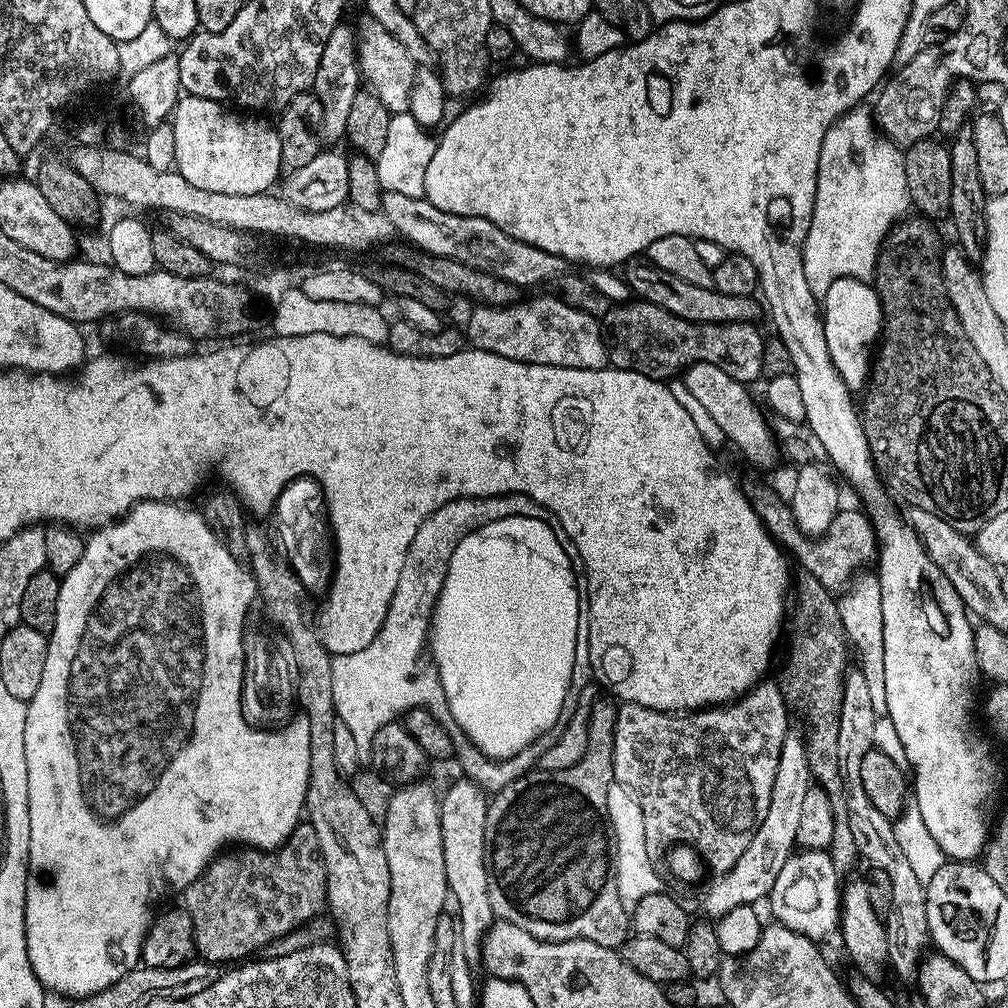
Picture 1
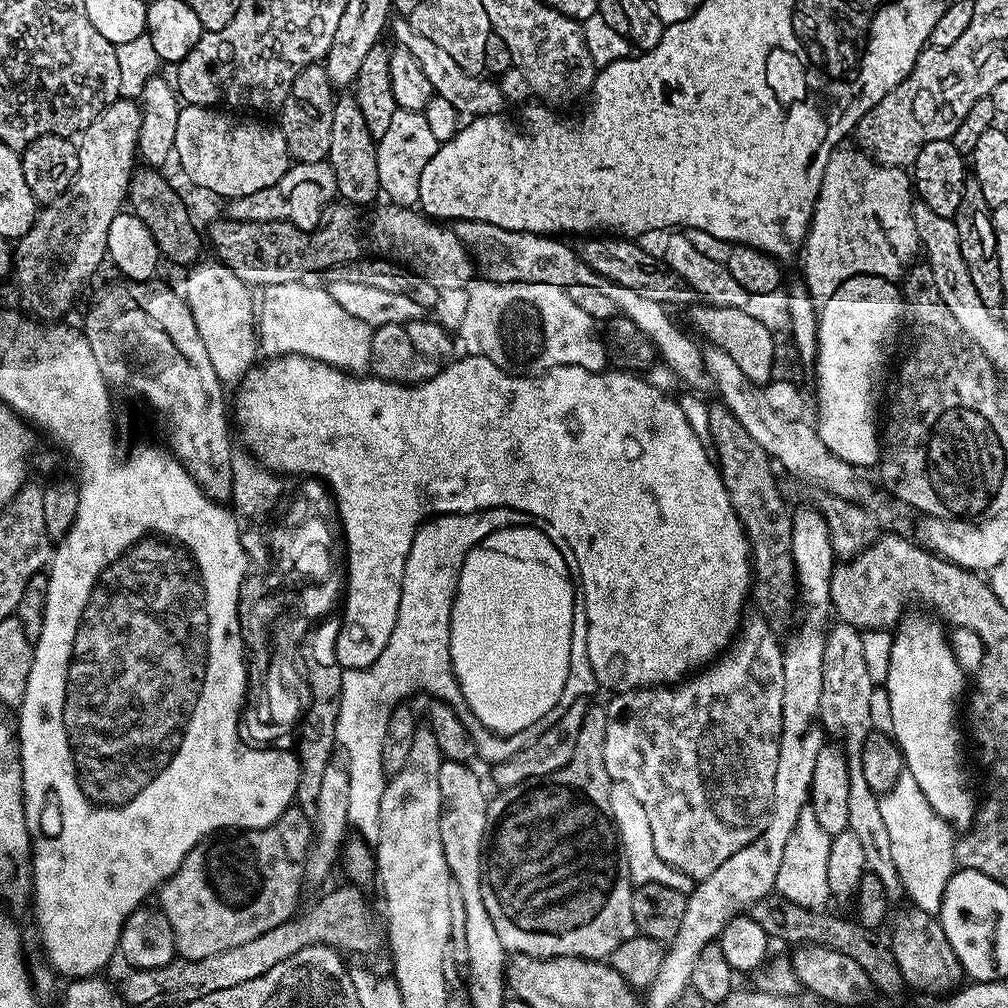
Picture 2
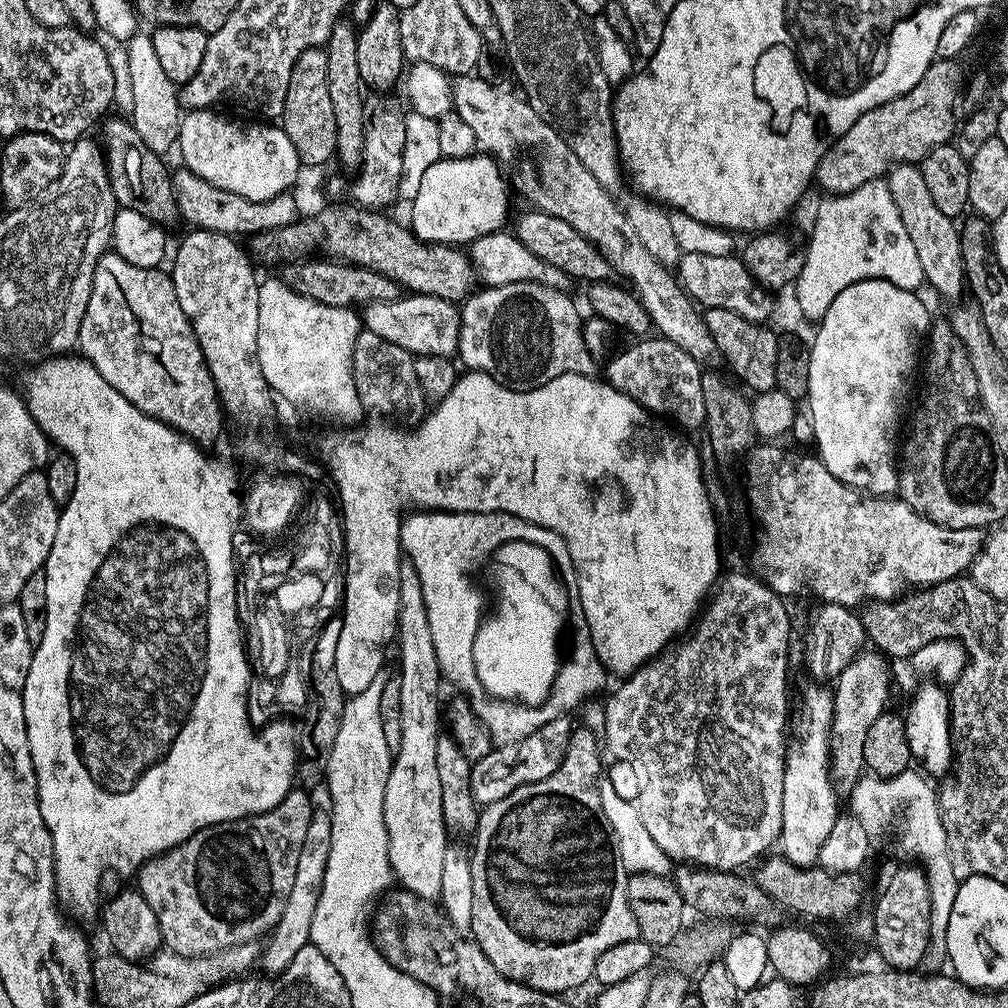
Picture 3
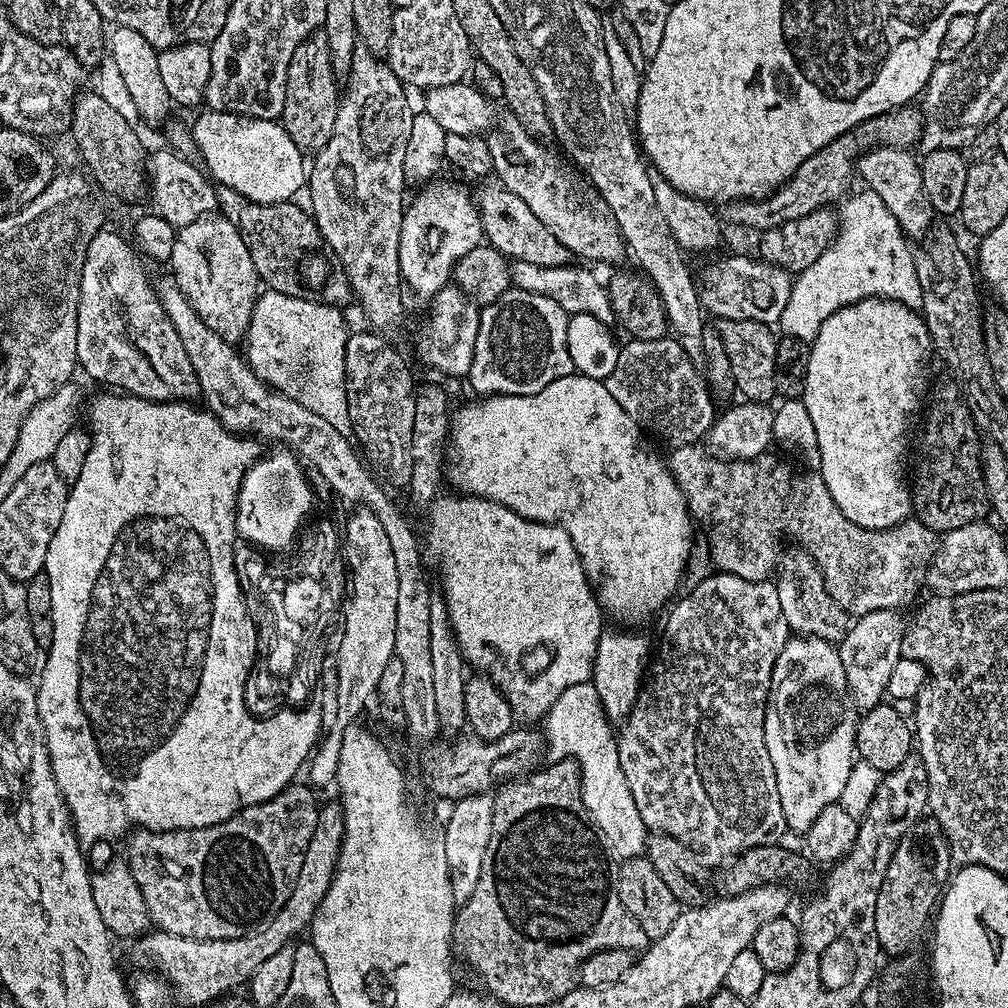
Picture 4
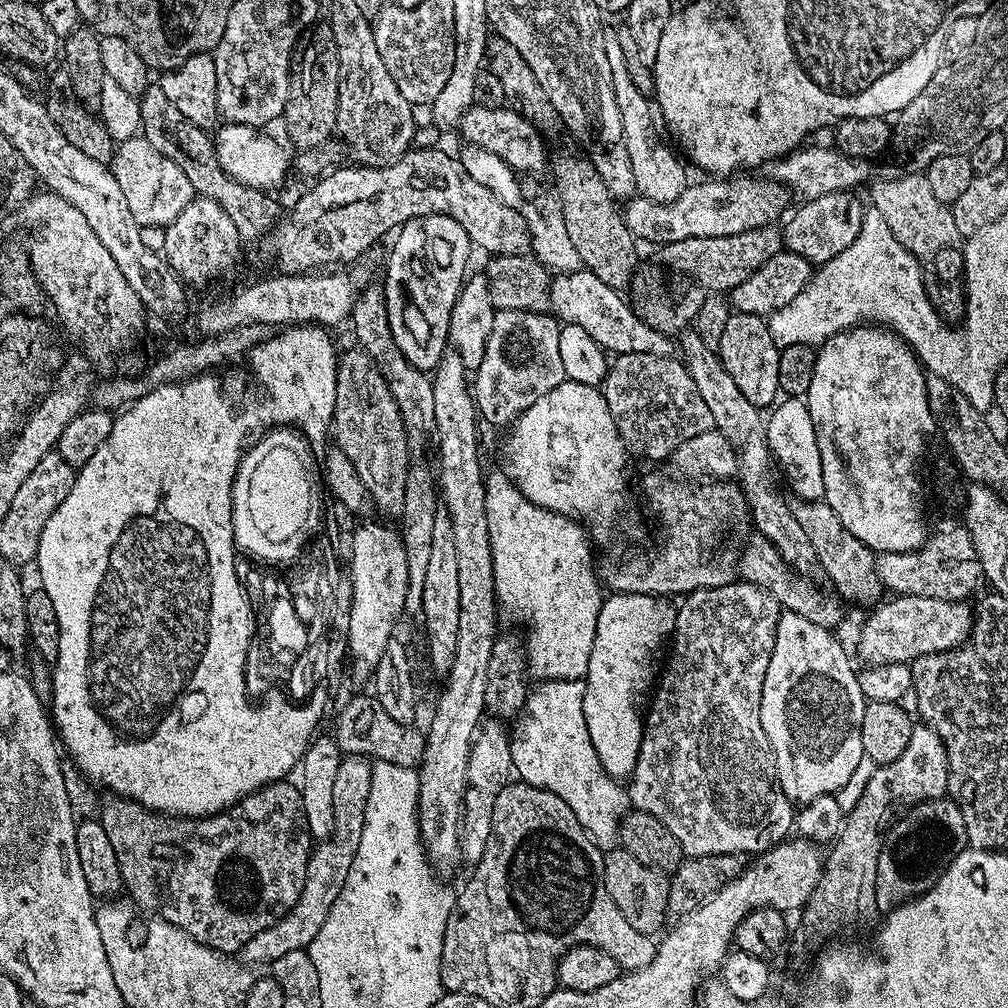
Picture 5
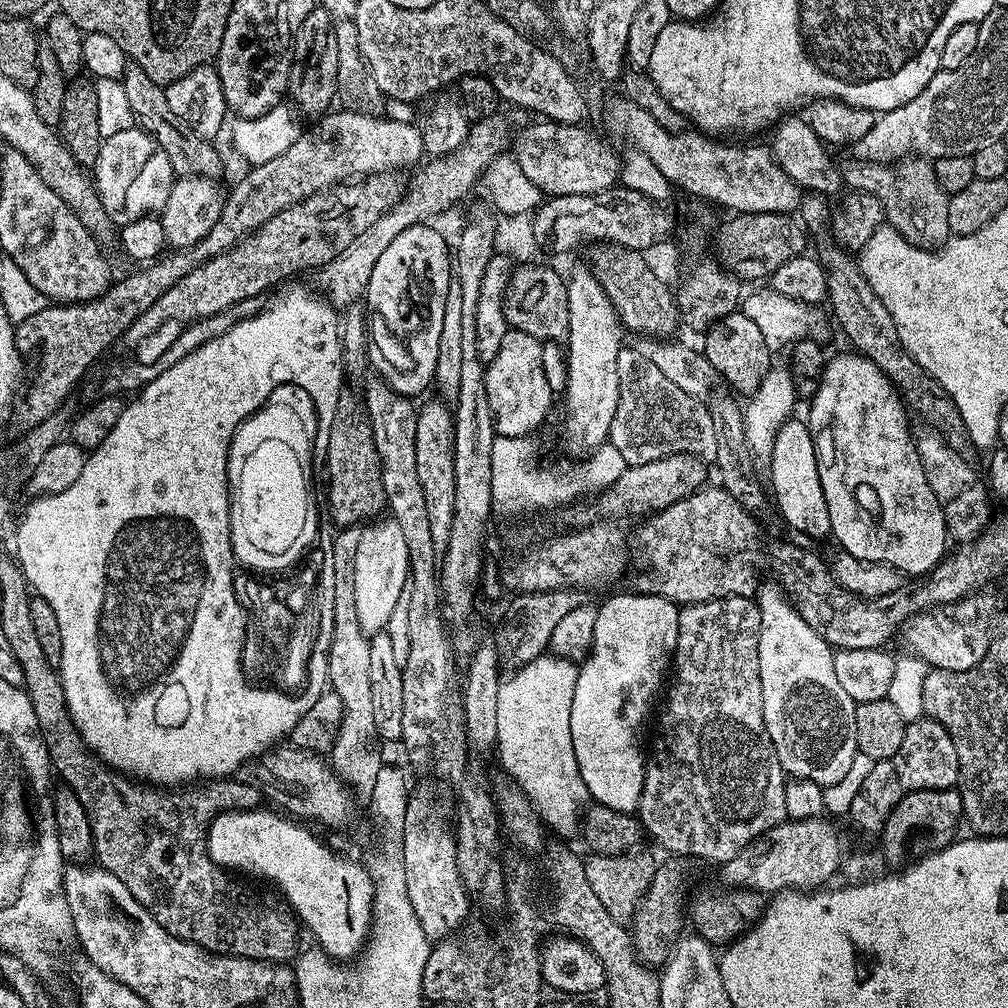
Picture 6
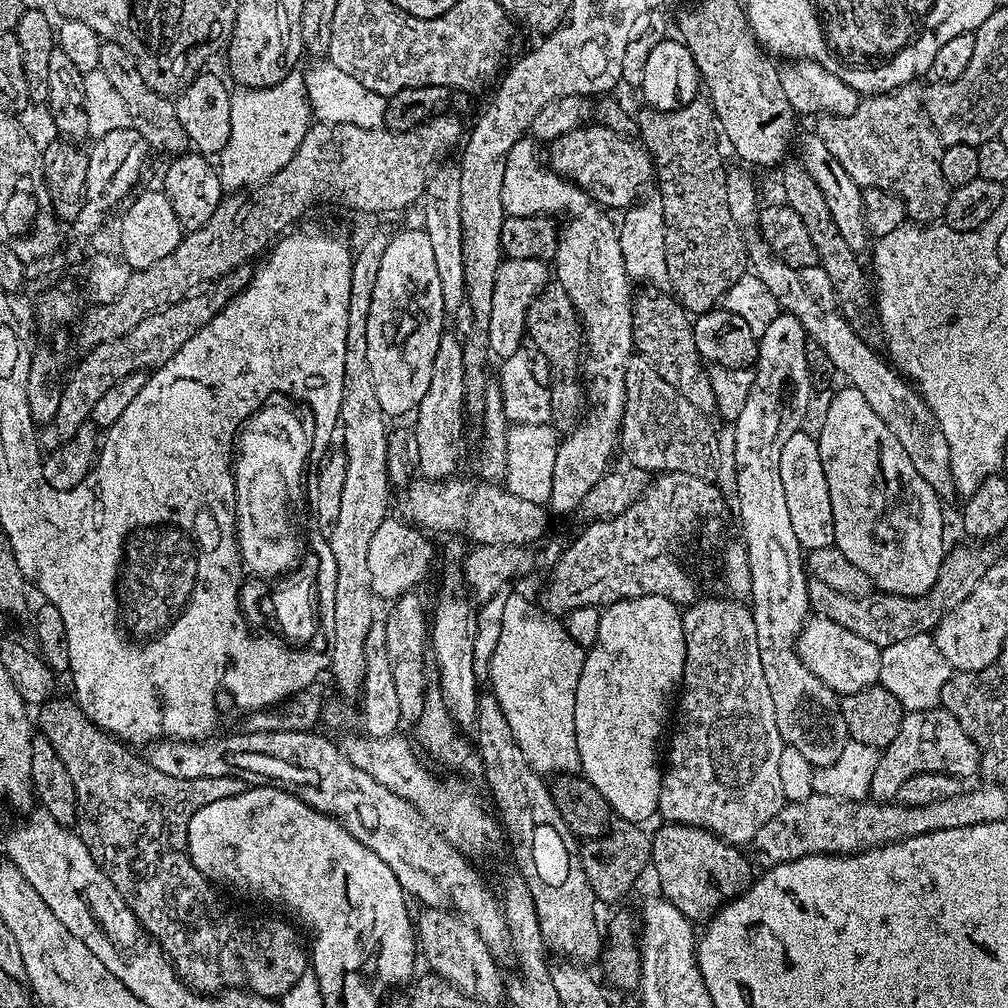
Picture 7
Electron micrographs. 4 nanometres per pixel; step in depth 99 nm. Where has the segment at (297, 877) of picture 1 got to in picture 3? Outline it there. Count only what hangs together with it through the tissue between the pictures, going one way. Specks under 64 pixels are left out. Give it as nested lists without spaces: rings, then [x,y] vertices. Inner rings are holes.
[[[293,787],[292,791],[286,794],[286,798],[282,798],[282,802],[278,802],[278,806],[257,816],[211,824],[208,828],[198,830],[190,838],[186,838],[186,842],[174,846],[169,852],[160,853],[153,860],[147,860],[140,866],[138,890],[144,895],[146,902],[150,902],[150,910],[154,910],[154,918],[158,918],[158,926],[164,939],[163,947],[168,952],[176,952],[179,956],[209,956],[251,940],[259,941],[265,934],[271,933],[278,918],[282,918],[282,910],[286,910],[286,902],[290,898],[290,886],[294,886],[294,870],[298,870],[298,854],[302,854],[302,842],[306,838],[306,829],[310,826],[310,818],[314,811],[312,800],[307,795],[311,796],[303,787]]]

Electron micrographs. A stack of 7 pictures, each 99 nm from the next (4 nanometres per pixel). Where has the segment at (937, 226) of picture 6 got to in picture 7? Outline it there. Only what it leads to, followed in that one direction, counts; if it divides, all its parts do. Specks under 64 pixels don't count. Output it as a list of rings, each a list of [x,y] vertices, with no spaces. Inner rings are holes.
[[[915,83],[903,84],[894,92],[881,92],[877,95],[861,99],[860,105],[849,116],[821,115],[815,122],[815,135],[819,136],[822,142],[826,142],[826,150],[830,150],[830,154],[834,154],[834,158],[838,158],[838,163],[846,170],[846,174],[850,174],[850,178],[854,178],[854,182],[859,184],[861,189],[865,188],[881,188],[887,192],[892,192],[901,202],[904,203],[904,210],[909,221],[917,224],[929,225],[939,221],[944,214],[944,207],[948,201],[949,186],[946,178],[942,178],[942,154],[945,145],[940,143],[938,134],[934,130],[934,126],[930,122],[930,118],[924,112],[924,102],[922,99],[921,89],[916,89]]]

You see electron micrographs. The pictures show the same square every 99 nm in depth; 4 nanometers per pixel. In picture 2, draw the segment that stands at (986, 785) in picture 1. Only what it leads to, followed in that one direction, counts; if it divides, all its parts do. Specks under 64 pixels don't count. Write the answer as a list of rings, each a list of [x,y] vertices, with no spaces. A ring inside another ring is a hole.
[[[905,615],[892,637],[886,685],[893,718],[891,735],[904,756],[905,769],[914,774],[919,789],[925,794],[926,801],[933,810],[953,829],[967,830],[972,827],[976,818],[978,800],[968,793],[968,776],[964,773],[964,756],[960,753],[960,728],[956,725],[956,707],[959,706],[960,695],[964,692],[966,674],[960,669],[956,655],[952,653],[945,625],[939,619],[928,616]]]

